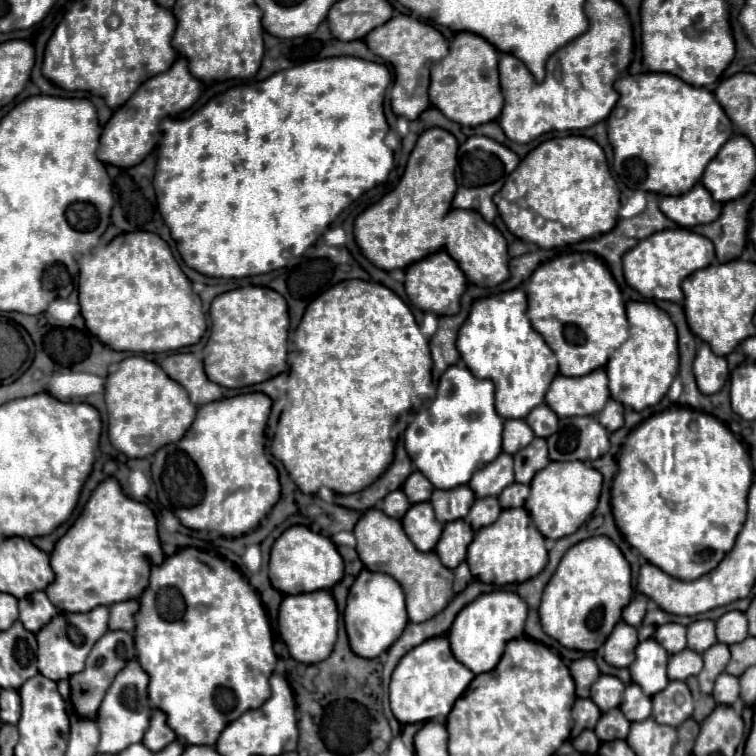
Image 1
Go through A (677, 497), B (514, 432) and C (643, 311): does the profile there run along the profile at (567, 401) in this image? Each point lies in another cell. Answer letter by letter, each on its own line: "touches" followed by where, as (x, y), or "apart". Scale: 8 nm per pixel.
A: apart
B: apart
C: touches (608, 382)

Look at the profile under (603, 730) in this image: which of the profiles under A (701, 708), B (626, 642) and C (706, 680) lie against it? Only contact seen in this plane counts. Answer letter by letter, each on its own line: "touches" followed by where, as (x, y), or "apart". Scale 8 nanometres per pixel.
A: apart
B: apart
C: apart

